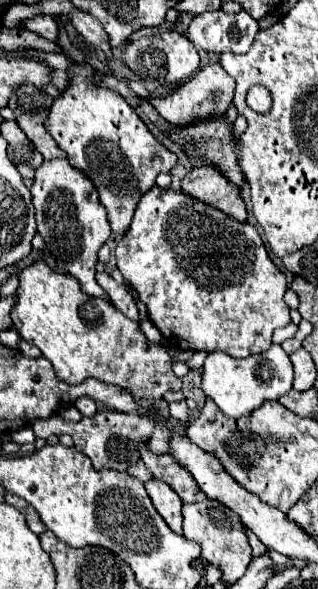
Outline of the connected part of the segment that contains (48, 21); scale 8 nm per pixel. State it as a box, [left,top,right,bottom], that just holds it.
[24,16,60,42]

